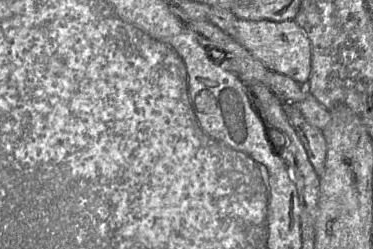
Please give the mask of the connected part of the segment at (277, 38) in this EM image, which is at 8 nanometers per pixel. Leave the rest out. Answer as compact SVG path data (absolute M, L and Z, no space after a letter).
M237 18L233 38L269 70L286 75L306 88L311 76L312 46L306 33L295 20L276 22Z

